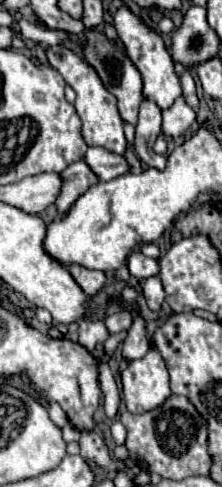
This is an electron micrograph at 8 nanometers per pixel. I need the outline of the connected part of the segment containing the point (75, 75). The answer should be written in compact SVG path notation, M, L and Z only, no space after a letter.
M56 45L56 47L48 47L46 49L46 57L48 63L64 77L64 81L76 91L76 111L82 119L82 137L88 145L98 145L104 147L108 151L114 153L124 153L126 151L126 139L124 139L124 121L118 115L118 105L112 93L106 91L106 87L102 85L102 81L98 79L98 73L94 71L94 67L90 67L90 63L86 63L80 55L76 55L72 49L64 47L64 45Z

